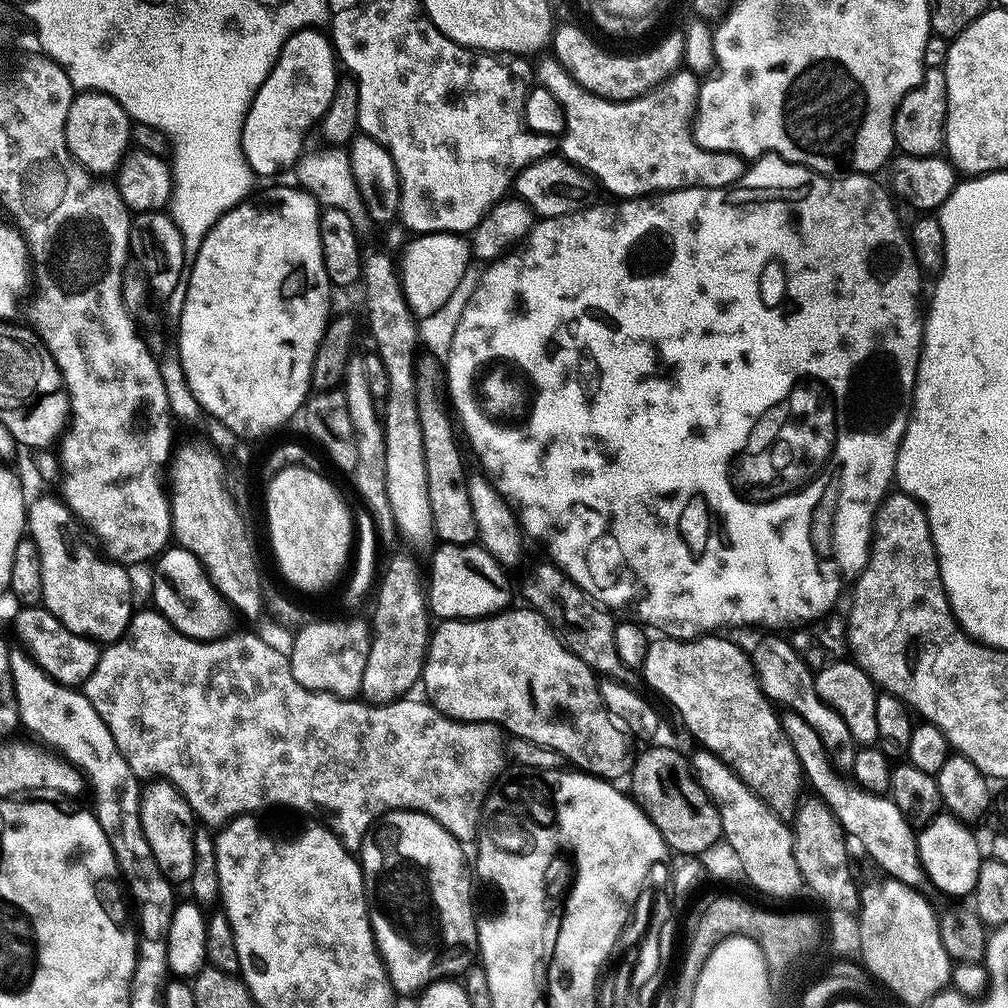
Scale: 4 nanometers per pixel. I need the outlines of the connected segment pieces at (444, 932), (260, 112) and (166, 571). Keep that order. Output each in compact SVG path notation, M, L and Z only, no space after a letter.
M393 810L384 813L379 821L372 825L369 833L360 845L358 859L364 873L364 894L368 898L368 921L372 924L372 937L376 939L376 949L380 951L380 957L384 959L384 968L388 972L388 980L397 993L413 992L419 993L430 984L445 978L456 978L467 973L473 967L468 961L468 956L478 956L472 950L472 927L478 924L477 917L472 916L472 880L468 877L470 864L464 861L464 852L461 841L455 840L442 825L434 818L430 818L421 812L411 810Z
M315 27L295 32L282 46L266 82L262 82L248 107L240 139L244 157L257 177L272 176L279 168L291 169L295 165L308 127L315 120L323 121L324 112L334 98L336 68L338 60L331 39Z
M172 546L160 553L155 564L156 577L152 580L152 596L157 604L155 607L176 631L193 640L215 640L231 629L228 627L232 624L233 609L217 592L216 585L204 571L204 565L197 556L184 548Z

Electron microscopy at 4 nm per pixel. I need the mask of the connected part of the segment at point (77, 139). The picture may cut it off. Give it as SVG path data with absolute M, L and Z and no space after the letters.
M91 90L73 95L64 127L68 150L93 174L113 173L130 148L130 117L123 106L105 92Z

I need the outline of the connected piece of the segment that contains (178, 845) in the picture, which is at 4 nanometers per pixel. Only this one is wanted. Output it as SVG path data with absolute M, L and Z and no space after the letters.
M156 778L153 781L153 784L145 783L140 794L140 825L150 846L150 854L154 854L158 870L162 870L162 874L168 880L191 881L196 860L194 846L198 817L189 806L188 799L178 791L175 784L167 778Z

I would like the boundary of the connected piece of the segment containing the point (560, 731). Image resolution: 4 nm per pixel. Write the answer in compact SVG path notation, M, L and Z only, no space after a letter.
M513 607L511 610L498 612L494 616L479 620L446 620L437 623L437 628L435 625L434 631L430 636L428 655L425 659L422 673L422 685L424 684L424 688L428 691L429 696L427 696L427 699L430 701L432 707L438 709L443 716L451 716L453 720L459 720L461 722L494 724L504 730L509 728L514 735L521 736L521 741L528 744L541 744L547 748L558 750L558 754L562 754L565 761L577 769L598 776L601 780L620 782L623 776L625 779L631 773L634 751L632 752L631 746L628 745L629 737L626 735L625 729L617 721L613 720L607 706L604 704L604 699L600 697L597 673L593 672L591 668L588 668L586 662L582 662L580 656L574 655L569 648L565 648L564 641L558 635L557 629L555 632L548 625L549 621L545 617L541 616L539 612L533 610L531 607L523 607Z

